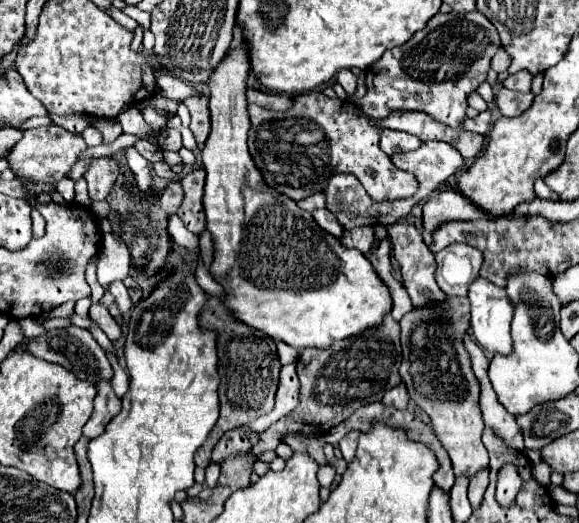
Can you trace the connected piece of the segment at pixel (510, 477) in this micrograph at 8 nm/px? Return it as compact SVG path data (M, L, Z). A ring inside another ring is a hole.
M513 463L503 465L497 477L497 503L501 507L509 507L511 503L515 503L515 495L519 493L519 487L523 485L515 465Z

